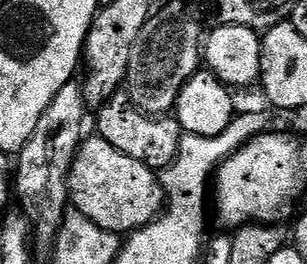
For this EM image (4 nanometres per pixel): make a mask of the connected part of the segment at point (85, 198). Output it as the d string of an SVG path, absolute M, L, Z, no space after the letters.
M99 137L85 138L68 174L71 206L104 231L131 233L153 223L166 200L157 172L134 157L126 157Z

